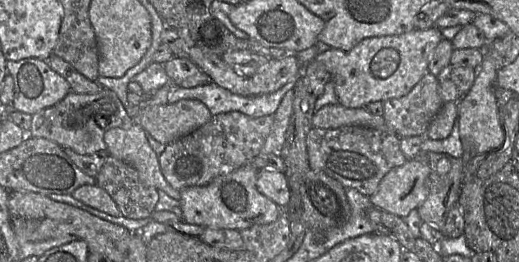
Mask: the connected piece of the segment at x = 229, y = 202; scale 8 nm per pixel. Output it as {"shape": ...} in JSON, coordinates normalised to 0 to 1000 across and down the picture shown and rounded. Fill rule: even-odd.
{"shape":[[[474,626],[449,656],[416,676],[399,706],[355,718],[349,725],[347,756],[353,844],[395,870],[455,874],[459,882],[532,844],[547,798],[495,725],[497,660],[499,645]]]}

